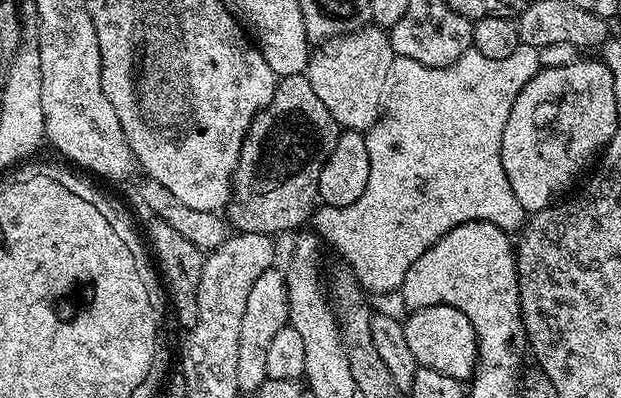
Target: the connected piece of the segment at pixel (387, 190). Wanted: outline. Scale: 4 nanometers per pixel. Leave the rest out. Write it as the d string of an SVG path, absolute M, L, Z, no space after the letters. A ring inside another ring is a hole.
M518 43L516 50L507 54L507 58L483 58L483 54L470 50L463 53L454 64L446 68L424 68L411 58L393 57L389 71L387 107L377 123L364 133L367 142L367 158L371 162L371 170L367 174L367 187L363 189L363 194L359 194L359 198L355 198L355 202L351 206L346 208L321 206L314 211L311 217L312 227L317 227L315 229L316 235L324 243L326 240L346 260L342 261L347 265L349 271L357 277L357 283L366 293L396 293L401 287L407 270L411 270L411 262L415 262L415 258L419 258L419 254L423 254L435 242L439 242L439 238L446 236L455 226L466 224L472 220L486 220L499 226L504 232L513 234L524 225L527 219L526 210L523 206L519 206L519 198L515 198L515 194L511 190L511 182L507 182L507 174L503 170L503 162L501 161L503 126L507 126L507 118L511 114L511 106L515 106L515 98L519 98L523 86L527 86L527 82L531 82L531 78L541 67L542 62L537 57L537 49L522 43Z

